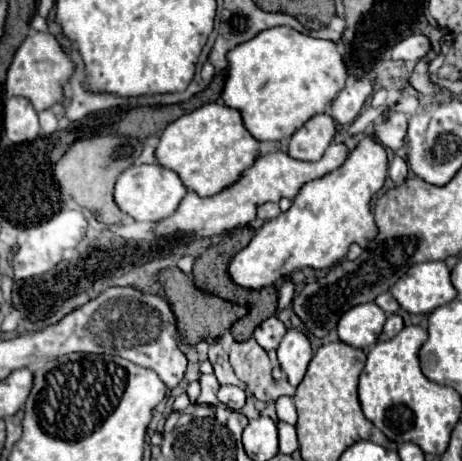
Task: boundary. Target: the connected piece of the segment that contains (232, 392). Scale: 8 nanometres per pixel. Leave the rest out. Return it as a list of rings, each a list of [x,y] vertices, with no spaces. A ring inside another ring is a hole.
[[[221,386],[217,392],[217,398],[231,410],[239,410],[245,404],[245,392],[237,386]]]

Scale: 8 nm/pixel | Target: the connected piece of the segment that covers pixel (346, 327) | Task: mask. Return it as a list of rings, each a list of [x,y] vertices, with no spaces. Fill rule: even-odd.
[[[367,302],[345,312],[337,324],[337,332],[345,344],[367,350],[377,342],[385,320],[385,312],[375,302]]]

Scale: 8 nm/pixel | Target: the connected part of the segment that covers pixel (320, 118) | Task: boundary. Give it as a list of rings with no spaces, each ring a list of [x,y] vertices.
[[[315,114],[293,136],[289,156],[297,160],[319,160],[337,134],[337,124],[329,114]]]

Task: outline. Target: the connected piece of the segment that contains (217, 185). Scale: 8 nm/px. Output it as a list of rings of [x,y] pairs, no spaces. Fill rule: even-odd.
[[[211,102],[171,122],[161,134],[155,154],[159,164],[175,170],[187,188],[199,196],[215,196],[241,180],[243,172],[255,164],[261,150],[259,142],[245,128],[239,110]]]

